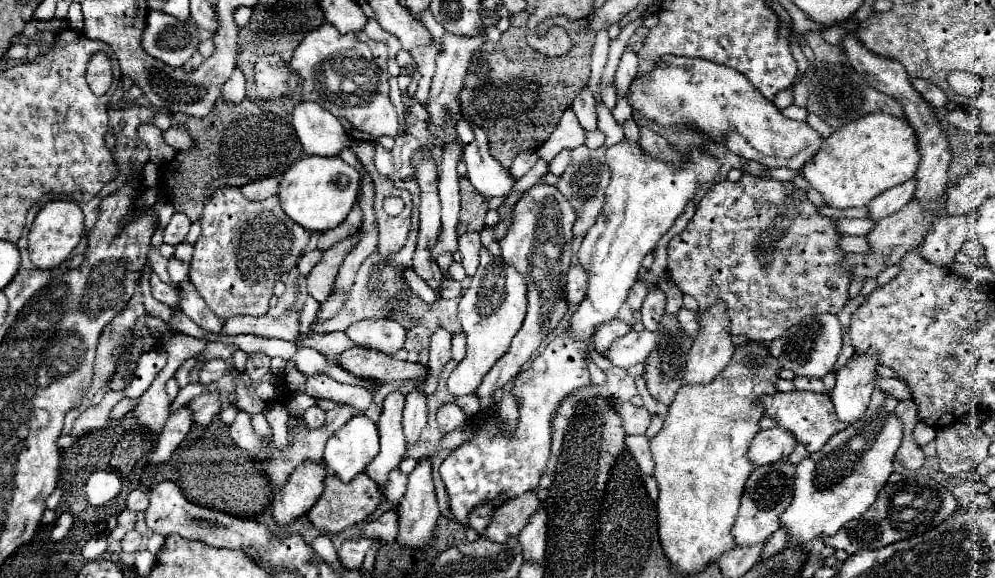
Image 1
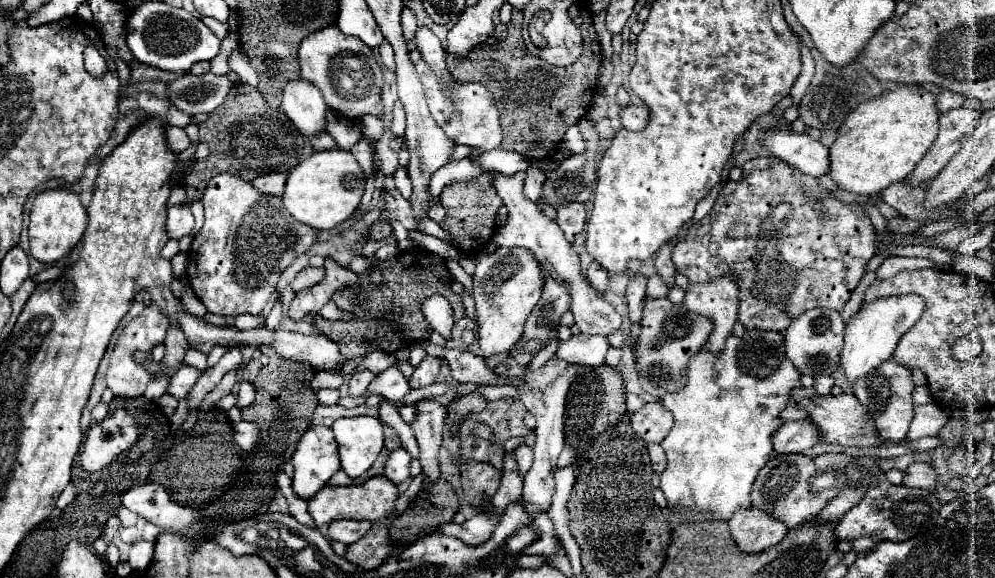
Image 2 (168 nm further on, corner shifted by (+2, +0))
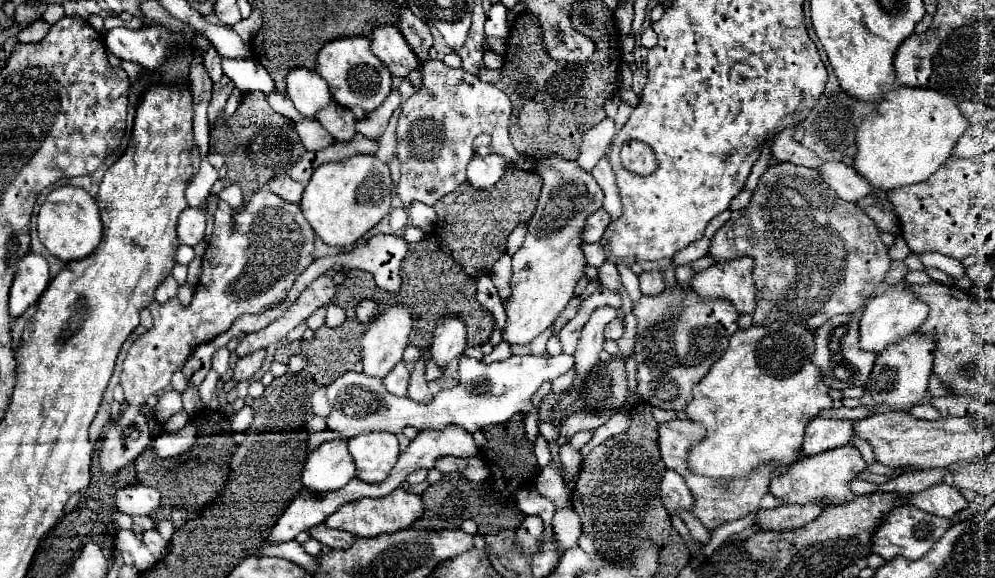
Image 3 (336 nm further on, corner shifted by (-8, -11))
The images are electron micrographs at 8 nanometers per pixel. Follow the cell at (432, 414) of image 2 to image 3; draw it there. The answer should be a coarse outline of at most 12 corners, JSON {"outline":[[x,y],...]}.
{"outline":[[425,364],[413,366],[409,398],[421,404],[433,400],[425,374]]}

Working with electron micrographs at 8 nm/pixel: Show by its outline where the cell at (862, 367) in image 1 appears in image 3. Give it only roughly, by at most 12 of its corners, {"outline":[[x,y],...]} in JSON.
{"outline":[[905,282],[869,300],[859,346],[881,354],[921,328],[929,306]]}

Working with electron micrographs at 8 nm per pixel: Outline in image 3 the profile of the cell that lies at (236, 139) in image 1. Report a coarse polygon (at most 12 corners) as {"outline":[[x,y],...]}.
{"outline":[[239,104],[211,128],[225,180],[245,196],[307,150],[269,104]]}

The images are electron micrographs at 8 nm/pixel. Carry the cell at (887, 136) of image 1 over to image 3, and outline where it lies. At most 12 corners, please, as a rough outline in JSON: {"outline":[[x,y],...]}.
{"outline":[[899,86],[857,128],[873,190],[923,182],[969,122],[955,98]]}

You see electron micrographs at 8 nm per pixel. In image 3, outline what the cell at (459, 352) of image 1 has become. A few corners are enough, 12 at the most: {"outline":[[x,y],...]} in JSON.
{"outline":[[575,370],[553,380],[551,394],[565,392],[573,382]]}

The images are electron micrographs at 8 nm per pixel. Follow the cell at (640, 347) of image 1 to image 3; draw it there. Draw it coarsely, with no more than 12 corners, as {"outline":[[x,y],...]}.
{"outline":[[569,354],[461,362],[429,406],[347,372],[327,386],[331,430],[475,432],[527,410]]}

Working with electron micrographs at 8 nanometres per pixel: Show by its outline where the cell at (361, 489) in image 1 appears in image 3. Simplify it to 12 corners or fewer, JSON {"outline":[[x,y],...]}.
{"outline":[[403,488],[343,504],[327,528],[355,536],[391,534],[423,514]]}

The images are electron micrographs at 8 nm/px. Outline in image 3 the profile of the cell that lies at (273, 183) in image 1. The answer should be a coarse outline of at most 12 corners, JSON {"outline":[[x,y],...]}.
{"outline":[[289,176],[269,180],[269,190],[291,204],[299,204],[303,184]]}

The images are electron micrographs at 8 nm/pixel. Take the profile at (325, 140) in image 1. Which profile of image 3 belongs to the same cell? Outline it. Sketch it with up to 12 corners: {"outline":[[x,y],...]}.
{"outline":[[307,68],[287,76],[287,96],[303,118],[331,102],[325,80]]}

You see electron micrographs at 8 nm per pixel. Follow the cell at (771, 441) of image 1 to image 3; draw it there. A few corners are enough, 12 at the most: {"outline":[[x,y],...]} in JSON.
{"outline":[[813,418],[803,454],[849,444],[851,420]]}

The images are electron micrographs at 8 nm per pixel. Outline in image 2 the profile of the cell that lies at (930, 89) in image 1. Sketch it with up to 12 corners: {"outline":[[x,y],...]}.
{"outline":[[921,85],[935,91],[941,113],[965,105],[965,97],[935,85]]}

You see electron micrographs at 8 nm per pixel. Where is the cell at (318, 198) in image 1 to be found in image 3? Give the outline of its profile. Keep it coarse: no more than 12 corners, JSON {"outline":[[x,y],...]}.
{"outline":[[357,154],[321,164],[301,210],[329,246],[387,212],[389,166]]}

